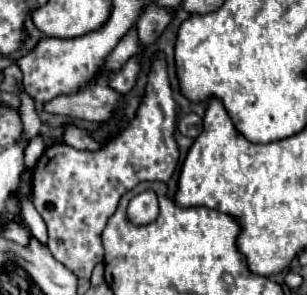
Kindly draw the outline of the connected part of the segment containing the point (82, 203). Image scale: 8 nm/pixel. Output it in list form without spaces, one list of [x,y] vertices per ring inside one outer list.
[[[158,56],[152,64],[146,96],[130,126],[96,152],[74,150],[68,144],[52,144],[40,156],[32,172],[32,202],[48,226],[48,250],[78,278],[90,278],[94,266],[104,260],[100,234],[124,192],[144,180],[168,182],[178,164],[174,142],[176,104],[168,84],[166,62]]]

